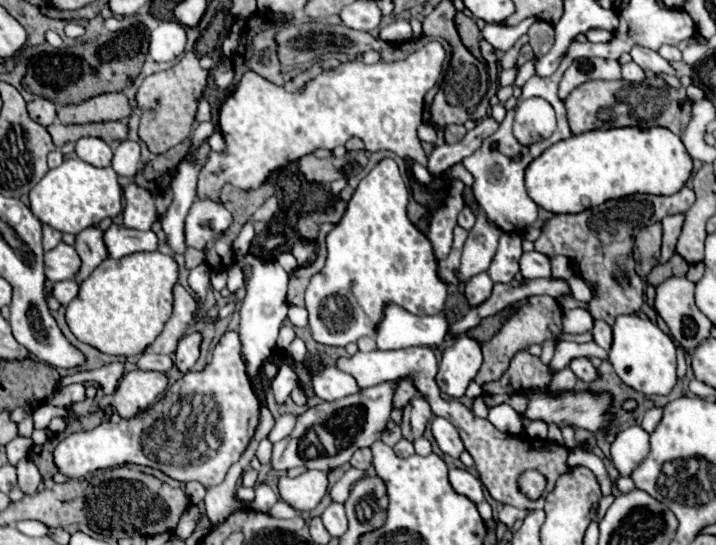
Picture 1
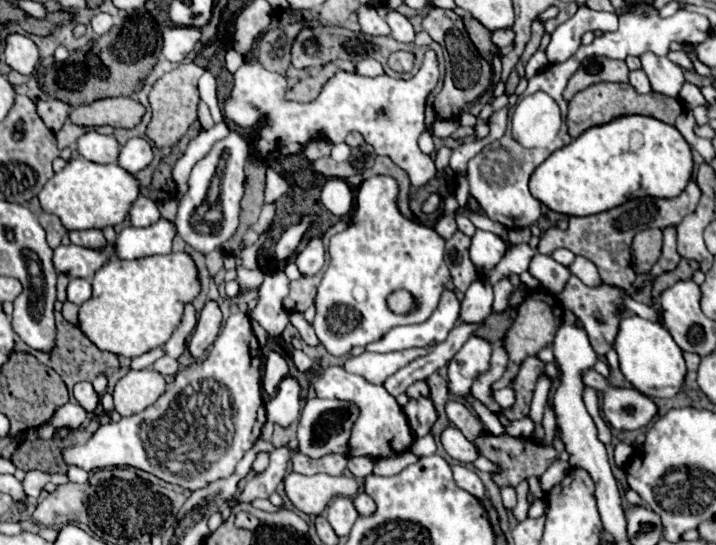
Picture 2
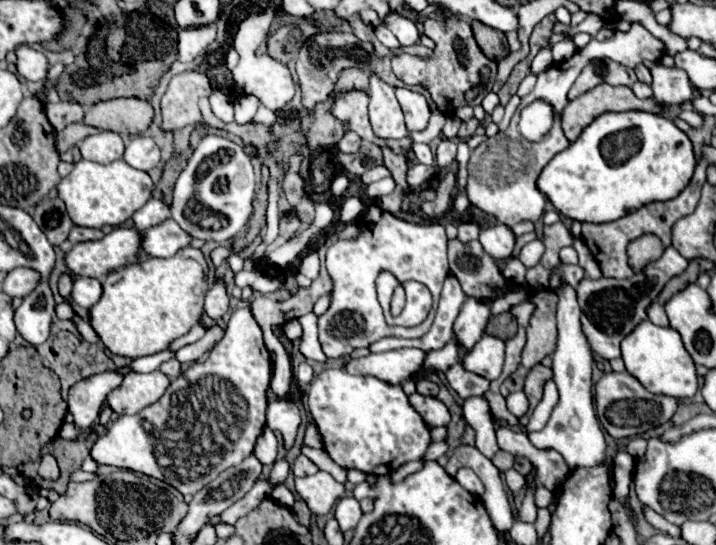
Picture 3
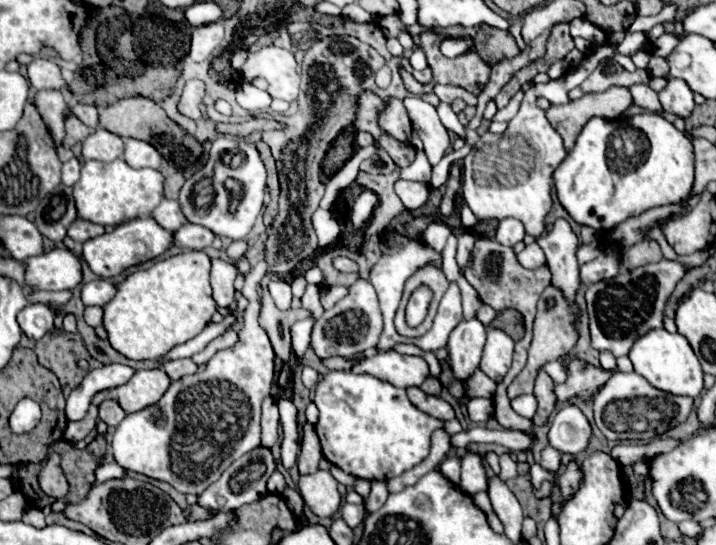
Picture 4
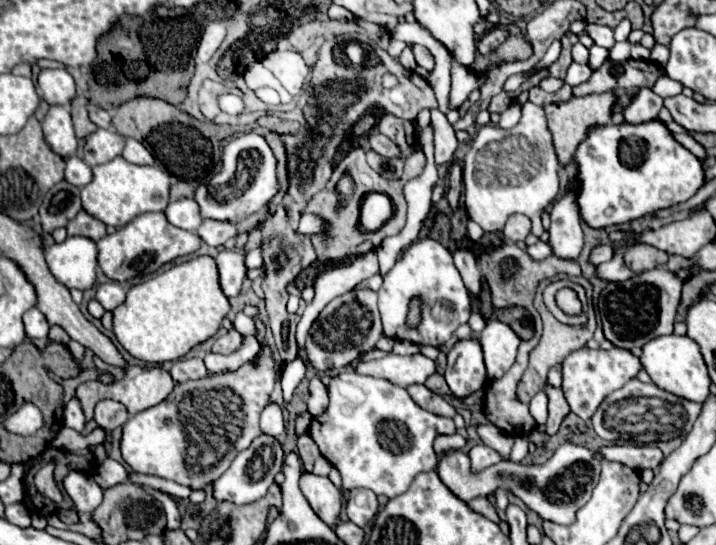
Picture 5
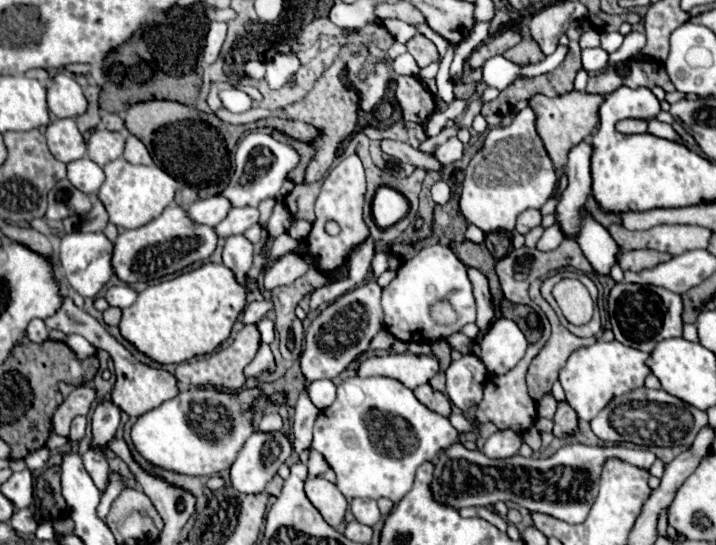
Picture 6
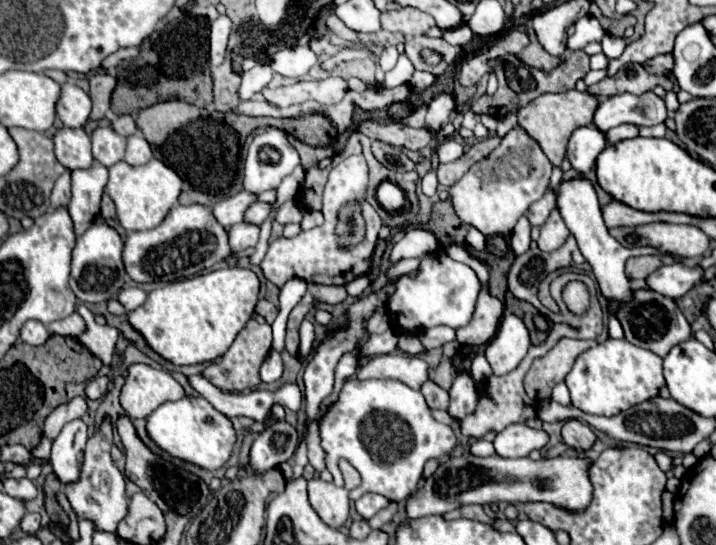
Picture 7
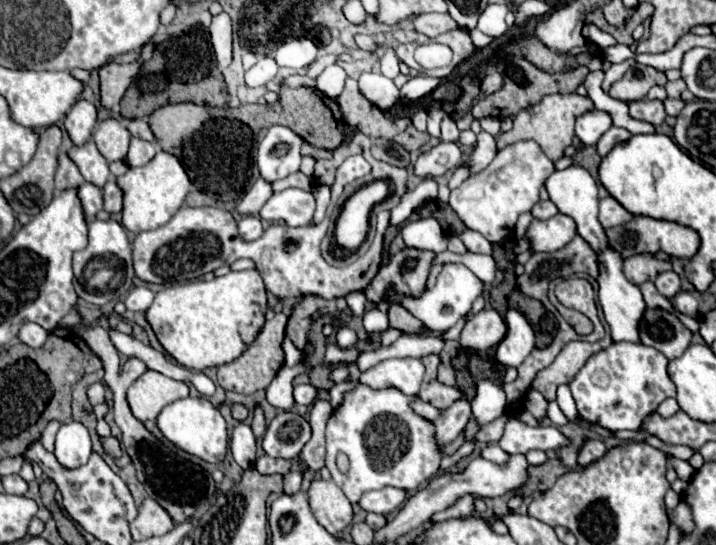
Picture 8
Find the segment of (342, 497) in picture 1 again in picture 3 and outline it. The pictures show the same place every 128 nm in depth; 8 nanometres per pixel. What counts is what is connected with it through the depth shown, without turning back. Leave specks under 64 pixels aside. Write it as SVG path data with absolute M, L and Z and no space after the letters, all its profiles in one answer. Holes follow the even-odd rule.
M440 440L440 442L432 442L424 458L426 458L426 460L438 460L440 456L444 456L444 454L446 454L446 450L448 450L448 442L446 442L446 440Z

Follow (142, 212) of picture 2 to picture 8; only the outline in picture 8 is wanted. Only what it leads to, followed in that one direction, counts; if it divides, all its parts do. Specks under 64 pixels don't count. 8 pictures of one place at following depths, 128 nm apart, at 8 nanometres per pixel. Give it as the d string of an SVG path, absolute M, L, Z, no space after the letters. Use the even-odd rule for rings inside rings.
M258 180L250 190L248 190L248 194L242 198L242 202L236 206L236 212L240 212L240 214L258 214L260 212L260 208L270 200L270 196L274 194L274 190L272 190L272 182L268 182L268 180Z

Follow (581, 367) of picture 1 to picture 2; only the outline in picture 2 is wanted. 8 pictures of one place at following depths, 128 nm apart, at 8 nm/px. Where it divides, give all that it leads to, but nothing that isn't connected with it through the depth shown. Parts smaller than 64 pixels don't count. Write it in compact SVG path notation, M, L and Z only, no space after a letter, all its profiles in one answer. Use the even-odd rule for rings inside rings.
M588 370L582 380L586 386L602 394L604 418L616 430L644 428L658 414L658 406L650 396L644 396L634 388L614 386L610 384L610 380L594 370Z

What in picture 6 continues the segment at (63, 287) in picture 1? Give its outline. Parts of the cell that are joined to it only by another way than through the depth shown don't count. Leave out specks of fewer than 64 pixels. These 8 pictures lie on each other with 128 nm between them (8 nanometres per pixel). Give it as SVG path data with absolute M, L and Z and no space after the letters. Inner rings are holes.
M114 286L106 292L106 300L110 306L118 306L118 308L128 308L136 302L138 292L132 290L130 286Z

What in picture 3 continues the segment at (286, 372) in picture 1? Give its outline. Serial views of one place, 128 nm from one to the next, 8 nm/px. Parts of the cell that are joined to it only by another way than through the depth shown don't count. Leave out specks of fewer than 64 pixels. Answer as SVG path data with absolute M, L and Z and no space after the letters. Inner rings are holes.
M280 398L276 402L268 404L268 428L278 430L284 438L284 446L286 450L290 450L294 446L296 434L298 434L298 426L301 424L301 413L298 410L298 403L291 398Z

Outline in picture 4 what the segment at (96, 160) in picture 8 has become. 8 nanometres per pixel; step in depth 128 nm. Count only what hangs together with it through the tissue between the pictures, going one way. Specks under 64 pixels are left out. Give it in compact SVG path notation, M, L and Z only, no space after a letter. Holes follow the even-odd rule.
M40 90L34 98L34 104L52 134L56 146L64 142L64 124L66 124L66 102L58 90Z

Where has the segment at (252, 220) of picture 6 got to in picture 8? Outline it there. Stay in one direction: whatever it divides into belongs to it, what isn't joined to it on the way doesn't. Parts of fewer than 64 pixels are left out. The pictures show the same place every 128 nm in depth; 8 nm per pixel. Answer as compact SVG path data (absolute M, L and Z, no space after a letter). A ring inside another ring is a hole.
M286 188L274 194L264 208L260 218L284 220L288 226L306 226L312 222L316 212L316 198L312 192L300 188Z

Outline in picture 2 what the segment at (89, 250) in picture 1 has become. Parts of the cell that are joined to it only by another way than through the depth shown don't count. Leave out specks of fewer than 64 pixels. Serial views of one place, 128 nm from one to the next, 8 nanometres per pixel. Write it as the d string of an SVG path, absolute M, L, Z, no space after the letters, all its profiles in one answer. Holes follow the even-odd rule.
M72 230L70 240L72 244L88 246L88 248L104 248L108 244L102 230Z

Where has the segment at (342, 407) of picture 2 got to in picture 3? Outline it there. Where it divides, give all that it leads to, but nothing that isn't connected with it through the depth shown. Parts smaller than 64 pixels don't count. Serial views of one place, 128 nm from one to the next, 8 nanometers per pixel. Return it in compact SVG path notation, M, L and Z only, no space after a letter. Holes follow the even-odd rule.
M308 424L306 436L304 436L304 444L310 446L310 448L322 448L322 438L320 438L320 432L318 432L316 424Z

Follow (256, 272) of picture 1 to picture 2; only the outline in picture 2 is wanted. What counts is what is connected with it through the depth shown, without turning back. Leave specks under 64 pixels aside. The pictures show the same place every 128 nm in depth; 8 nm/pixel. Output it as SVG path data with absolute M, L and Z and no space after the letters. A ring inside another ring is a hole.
M284 272L266 274L260 286L260 302L250 314L256 318L268 332L268 336L280 336L288 324L288 312L282 306L282 298L288 294L290 280Z

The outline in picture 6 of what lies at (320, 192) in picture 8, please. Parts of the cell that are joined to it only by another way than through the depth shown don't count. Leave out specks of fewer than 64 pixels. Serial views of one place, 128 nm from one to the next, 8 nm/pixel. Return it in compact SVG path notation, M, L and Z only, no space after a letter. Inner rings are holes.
M302 220L302 222L292 222L292 226L290 226L290 234L296 238L296 240L302 240L302 238L306 238L308 236L308 232L310 232L310 228L312 228L312 224L310 222L306 222L306 220Z

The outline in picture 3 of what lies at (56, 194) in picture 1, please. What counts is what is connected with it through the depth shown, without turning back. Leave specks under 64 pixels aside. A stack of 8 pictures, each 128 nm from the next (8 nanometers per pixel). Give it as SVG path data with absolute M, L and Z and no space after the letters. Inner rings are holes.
M80 160L74 164L74 170L58 184L58 196L66 202L66 210L72 222L88 228L124 224L152 198L152 190L152 178L146 172L132 168L124 160L116 160L106 166L90 160Z

